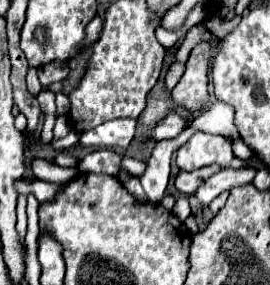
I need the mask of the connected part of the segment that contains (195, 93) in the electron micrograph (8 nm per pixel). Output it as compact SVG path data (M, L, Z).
M206 42L198 44L198 52L192 52L186 62L186 72L172 90L176 106L188 112L200 110L208 102L208 64L220 46L210 46Z

